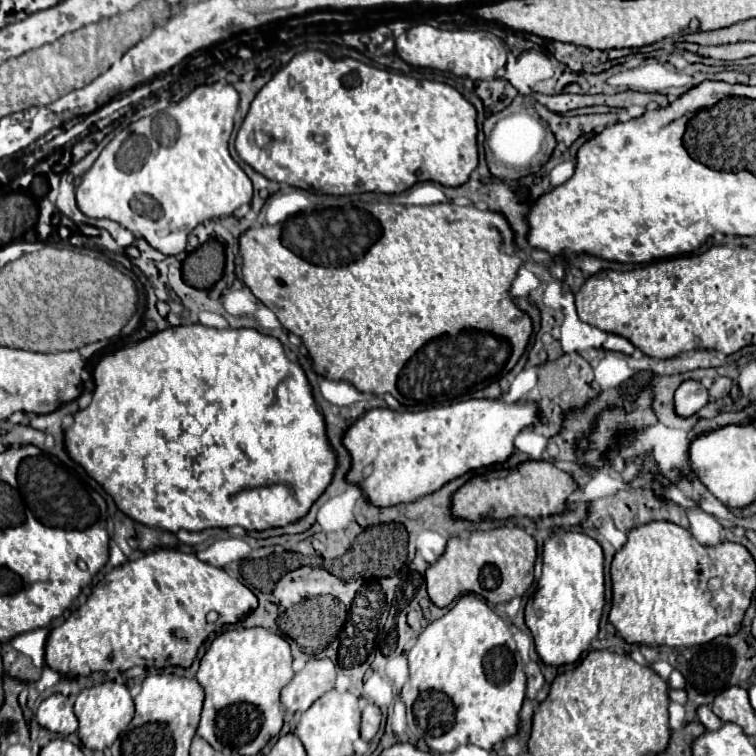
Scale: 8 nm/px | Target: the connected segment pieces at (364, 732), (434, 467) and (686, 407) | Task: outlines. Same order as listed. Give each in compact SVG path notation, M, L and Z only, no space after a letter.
M369 703L363 709L363 717L361 717L361 739L363 741L371 741L375 737L375 733L379 731L381 725L381 711L377 705Z
M469 399L447 407L433 407L425 411L393 411L371 409L361 415L343 435L343 447L351 455L351 467L347 471L347 483L361 485L363 495L373 507L391 507L397 503L411 503L423 495L429 495L445 483L495 463L503 463L513 451L515 435L537 423L535 403L503 403L499 399Z
M685 381L675 393L675 409L681 417L695 415L709 401L707 389L699 381Z

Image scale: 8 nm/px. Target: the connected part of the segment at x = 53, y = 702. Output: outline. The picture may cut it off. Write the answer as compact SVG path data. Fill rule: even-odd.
M53 693L39 705L37 721L51 733L69 735L77 731L77 717L73 713L73 705L61 693Z

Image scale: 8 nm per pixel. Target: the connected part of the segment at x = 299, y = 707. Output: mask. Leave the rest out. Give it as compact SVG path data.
M309 659L307 665L283 687L281 703L287 711L307 711L321 695L335 687L335 665L329 659Z

